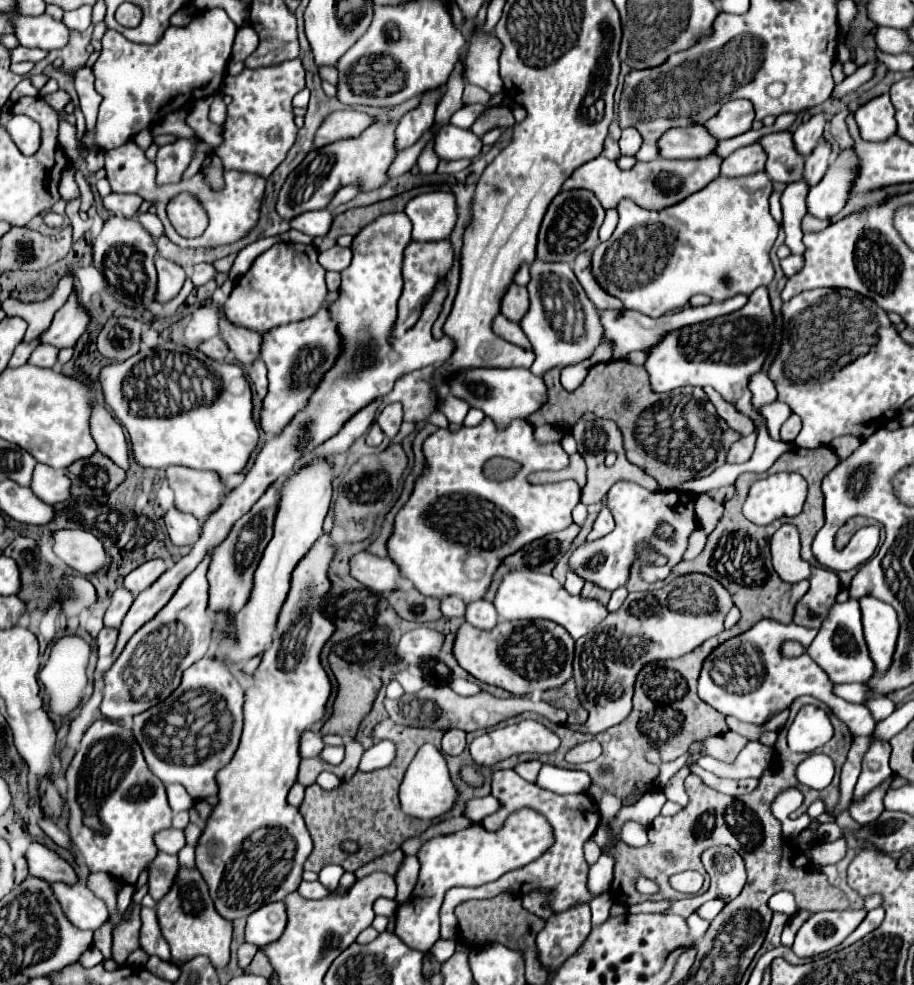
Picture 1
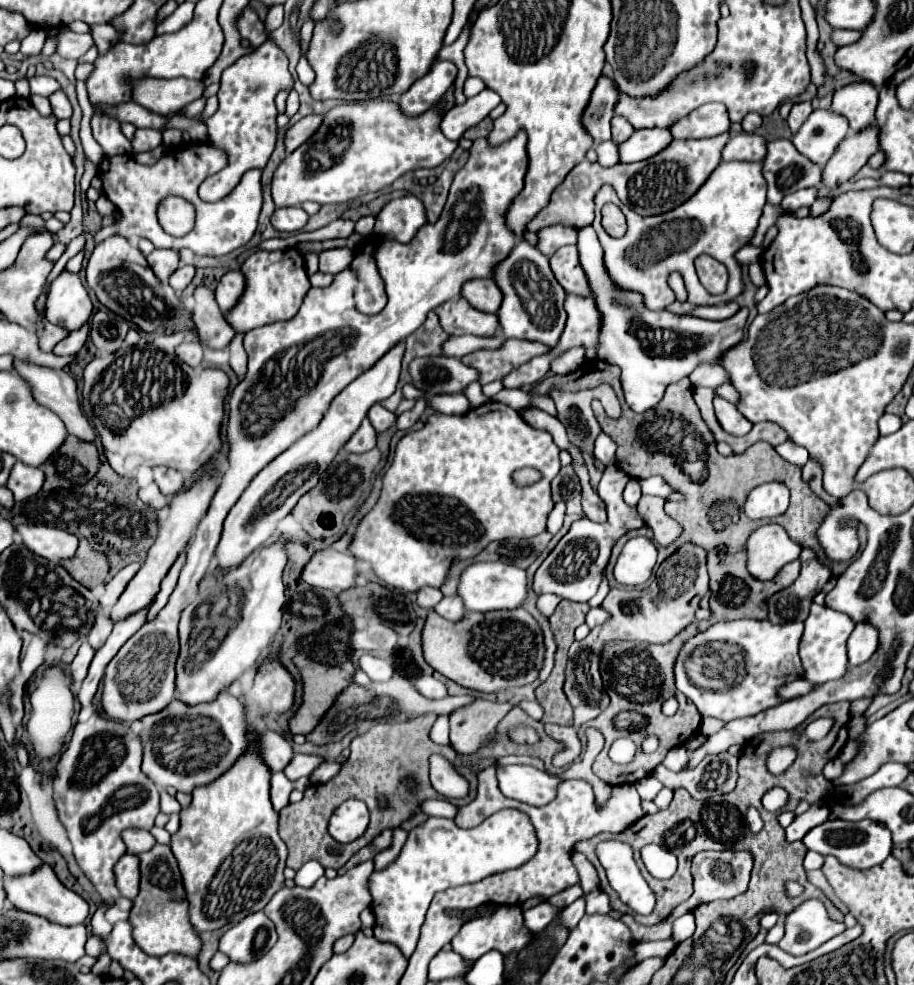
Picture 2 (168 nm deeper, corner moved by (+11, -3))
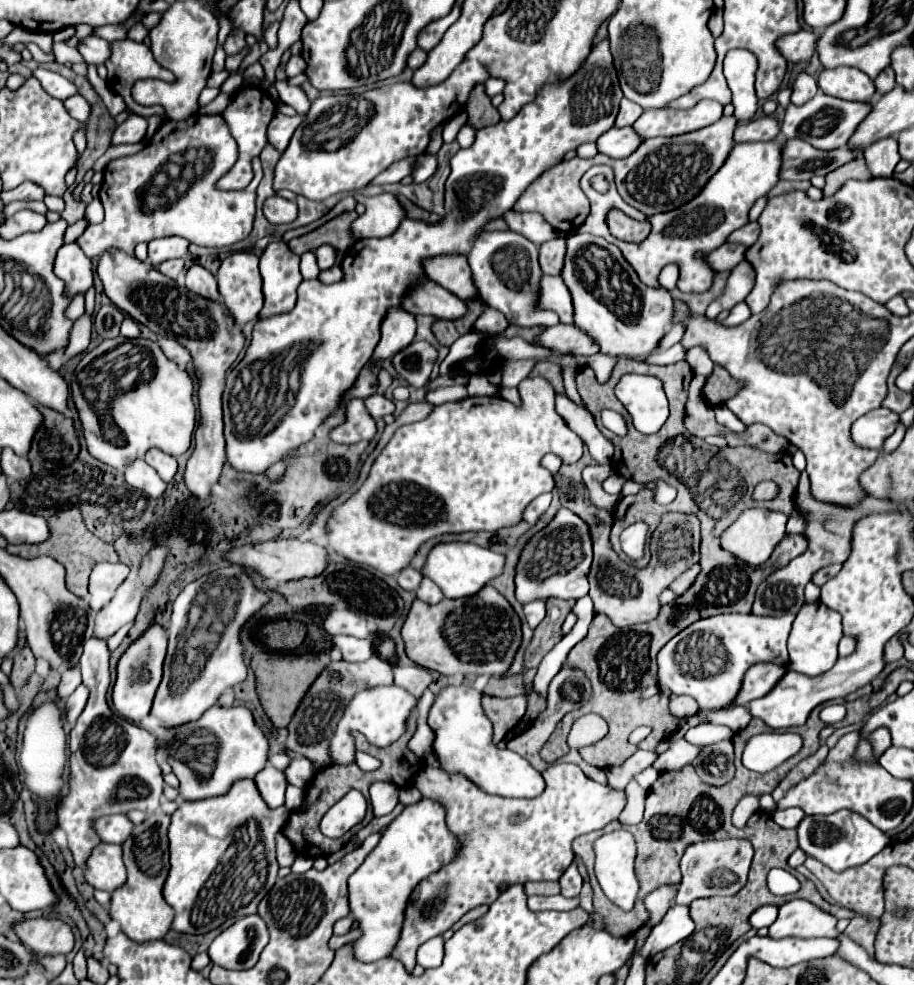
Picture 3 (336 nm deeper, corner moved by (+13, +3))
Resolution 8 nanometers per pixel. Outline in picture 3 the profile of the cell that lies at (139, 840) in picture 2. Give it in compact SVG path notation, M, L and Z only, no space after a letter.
M111 815L111 817L101 817L95 821L95 829L97 835L101 835L101 839L105 843L125 843L125 839L129 839L129 835L133 833L133 823L127 815Z

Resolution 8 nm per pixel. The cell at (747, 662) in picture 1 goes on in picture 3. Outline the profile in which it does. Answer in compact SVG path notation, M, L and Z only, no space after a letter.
M715 615L691 623L677 633L657 655L659 685L671 695L691 695L701 709L725 709L735 705L743 687L743 675L757 663L773 663L779 667L789 665L787 637L791 631L793 615L759 617L759 615Z

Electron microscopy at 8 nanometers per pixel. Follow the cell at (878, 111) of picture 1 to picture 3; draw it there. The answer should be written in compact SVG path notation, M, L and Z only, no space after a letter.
M855 67L825 69L819 75L819 89L825 95L839 97L845 101L869 103L875 93L875 83Z

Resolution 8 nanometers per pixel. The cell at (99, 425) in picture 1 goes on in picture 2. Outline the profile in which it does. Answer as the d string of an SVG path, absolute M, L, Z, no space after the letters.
M19 359L13 361L13 373L23 377L23 381L27 381L31 395L39 405L43 405L43 407L51 409L55 415L59 415L59 419L65 423L67 433L71 433L83 441L93 441L97 437L95 429L83 417L83 411L79 407L79 397L77 397L77 385L75 385L73 377L69 377L65 371L57 371L57 369L49 369L49 367L37 367L37 365L19 361Z

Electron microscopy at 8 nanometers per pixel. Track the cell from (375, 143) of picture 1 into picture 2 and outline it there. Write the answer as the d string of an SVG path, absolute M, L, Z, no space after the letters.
M369 99L369 101L353 101L345 105L337 105L323 115L323 123L319 129L305 141L299 149L289 153L283 163L275 169L273 175L273 201L277 207L295 207L303 201L315 201L319 205L327 203L345 203L365 193L381 191L389 187L403 173L421 169L421 167L437 167L445 159L449 159L457 147L455 141L447 139L439 127L445 117L443 103L439 101L431 109L421 115L409 117L399 109L399 103L389 99Z

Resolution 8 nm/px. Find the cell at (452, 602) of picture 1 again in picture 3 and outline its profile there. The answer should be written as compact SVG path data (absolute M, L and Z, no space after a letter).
M407 567L405 571L401 571L401 573L397 575L397 581L399 581L399 585L401 585L403 589L407 589L407 591L417 591L419 585L421 585L421 581L423 581L423 575L421 575L419 571L415 571L413 567Z

